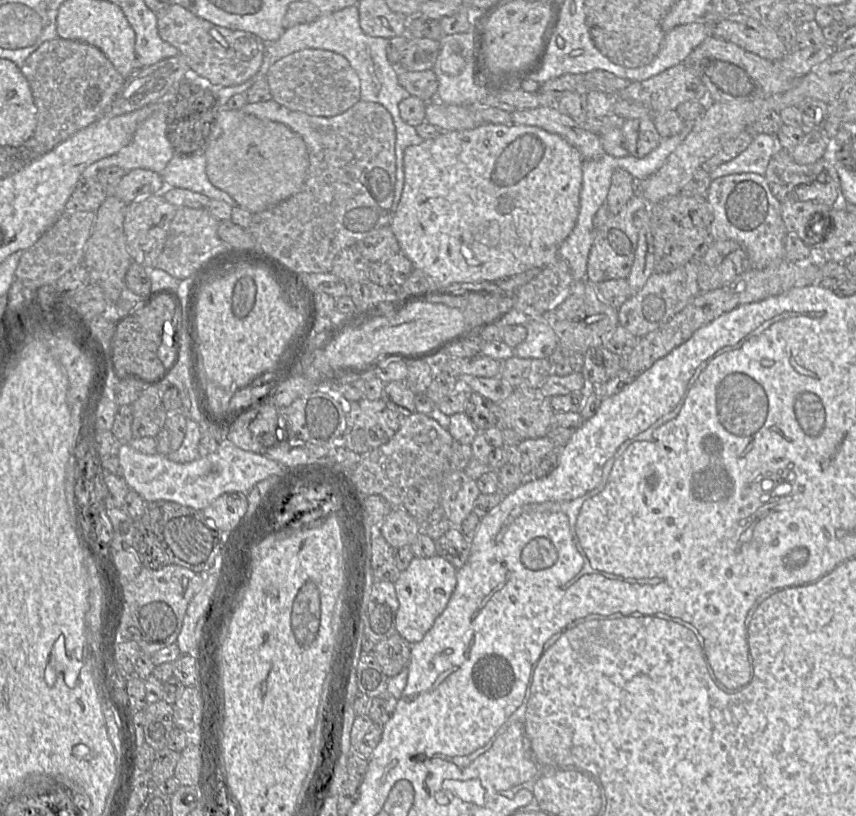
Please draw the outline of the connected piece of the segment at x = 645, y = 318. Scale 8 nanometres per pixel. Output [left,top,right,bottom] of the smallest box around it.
[618,262,700,338]

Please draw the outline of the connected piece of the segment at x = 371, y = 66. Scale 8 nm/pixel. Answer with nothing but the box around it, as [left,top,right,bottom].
[214,5,423,216]

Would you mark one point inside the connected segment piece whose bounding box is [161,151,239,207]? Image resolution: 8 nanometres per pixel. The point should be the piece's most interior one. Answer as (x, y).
(187, 172)

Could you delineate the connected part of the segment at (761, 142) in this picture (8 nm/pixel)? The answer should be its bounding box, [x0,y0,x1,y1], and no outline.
[710,133,778,180]

